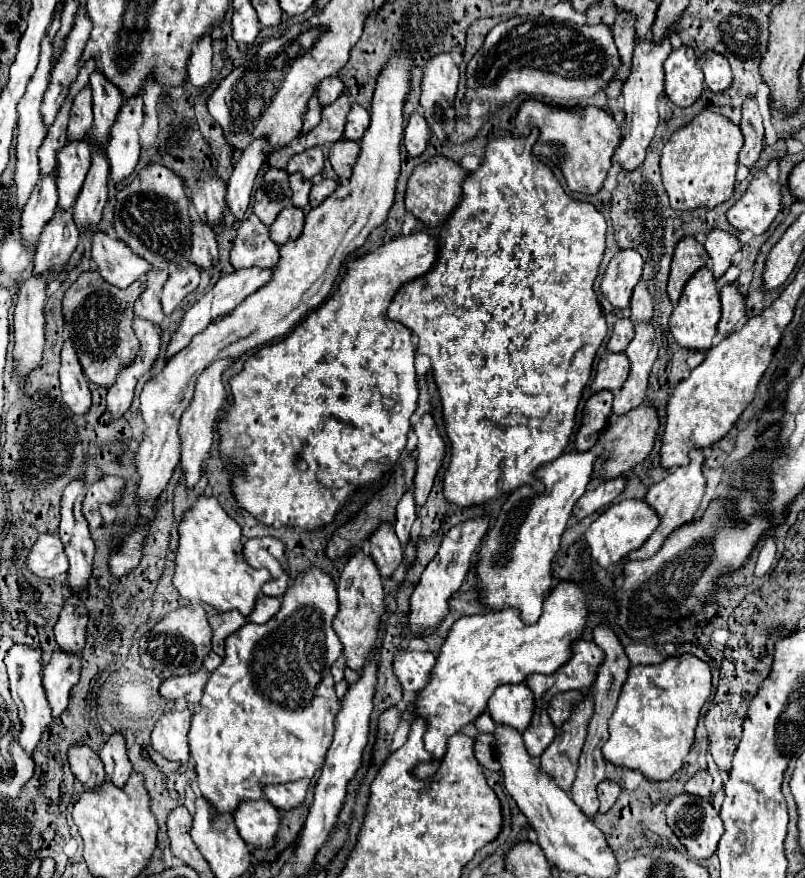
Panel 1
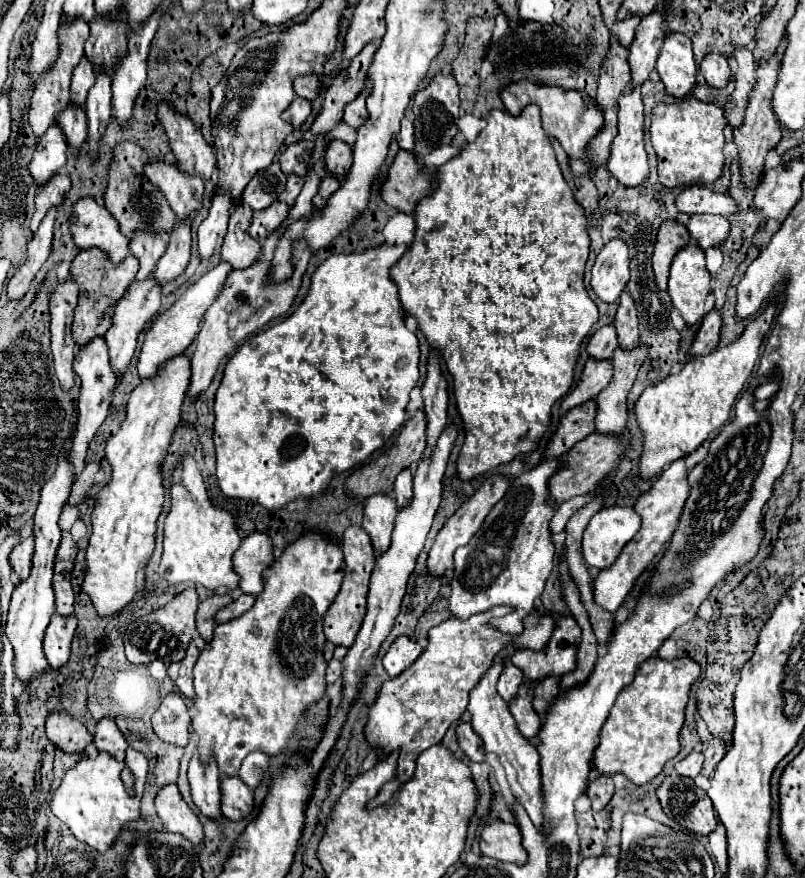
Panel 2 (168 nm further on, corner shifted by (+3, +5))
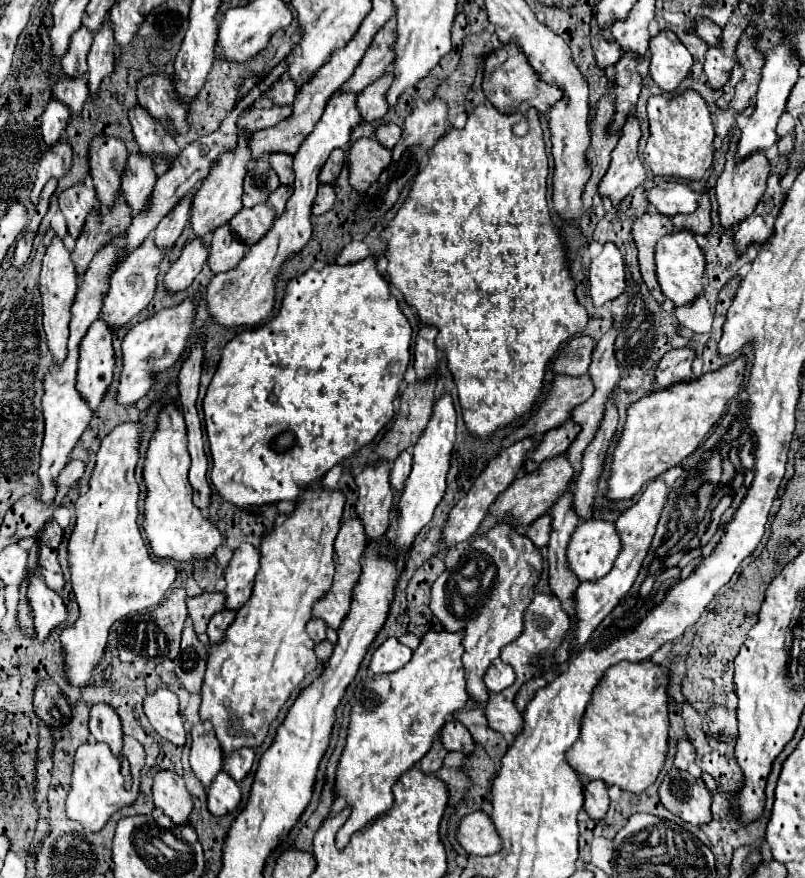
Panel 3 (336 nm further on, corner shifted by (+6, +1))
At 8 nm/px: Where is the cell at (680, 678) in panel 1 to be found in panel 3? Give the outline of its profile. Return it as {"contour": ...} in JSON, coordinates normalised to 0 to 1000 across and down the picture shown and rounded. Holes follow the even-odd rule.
{"contour":[[[809,752],[759,759],[737,786],[737,800],[724,813],[719,843],[704,854],[707,872],[732,888],[749,888],[754,895],[764,893],[779,902],[806,897],[816,888],[829,859],[829,797],[826,761]]]}

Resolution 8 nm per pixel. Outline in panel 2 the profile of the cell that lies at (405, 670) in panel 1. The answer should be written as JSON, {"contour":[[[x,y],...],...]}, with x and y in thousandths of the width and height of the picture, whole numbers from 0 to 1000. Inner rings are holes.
{"contour":[[[494,724],[489,729],[489,733],[484,736],[484,740],[480,743],[475,756],[477,756],[480,765],[487,772],[492,772],[497,765],[502,765],[507,759],[512,759],[524,743],[527,743],[527,738],[517,729],[507,727],[507,724]]]}

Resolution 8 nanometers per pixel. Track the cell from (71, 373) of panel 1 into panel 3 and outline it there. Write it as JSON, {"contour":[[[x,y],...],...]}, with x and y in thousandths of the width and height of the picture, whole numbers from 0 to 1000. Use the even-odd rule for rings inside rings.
{"contour":[[[66,269],[63,278],[58,280],[56,294],[53,294],[53,308],[51,308],[51,342],[53,342],[53,371],[61,390],[61,399],[66,403],[68,412],[81,410],[83,405],[83,385],[86,385],[86,362],[88,362],[88,346],[93,339],[93,333],[98,328],[98,314],[93,310],[93,303],[88,298],[88,287],[78,278],[76,269]]]}

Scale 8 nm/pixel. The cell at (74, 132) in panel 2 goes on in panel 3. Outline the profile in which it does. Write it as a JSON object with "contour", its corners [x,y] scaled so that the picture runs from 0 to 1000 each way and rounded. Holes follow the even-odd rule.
{"contour":[[[76,84],[76,93],[71,93],[71,98],[66,98],[66,112],[83,118],[88,130],[96,130],[96,128],[101,128],[103,116],[111,109],[108,93],[111,93],[108,84],[103,84],[101,89],[81,89],[81,84]]]}

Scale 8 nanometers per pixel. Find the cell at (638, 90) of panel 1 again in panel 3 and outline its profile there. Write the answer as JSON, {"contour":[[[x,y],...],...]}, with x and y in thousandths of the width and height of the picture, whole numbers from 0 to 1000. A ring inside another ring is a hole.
{"contour":[[[779,134],[771,146],[769,162],[759,175],[759,187],[747,205],[744,223],[752,223],[766,235],[781,219],[801,207],[801,191],[791,180],[791,164],[796,157],[791,134]]]}

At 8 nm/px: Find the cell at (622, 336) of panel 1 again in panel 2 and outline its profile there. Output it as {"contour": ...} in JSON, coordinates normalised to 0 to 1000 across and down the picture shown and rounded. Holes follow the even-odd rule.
{"contour":[[[760,369],[743,374],[730,390],[730,403],[738,408],[758,408],[765,396],[768,387],[765,387],[765,374]]]}

